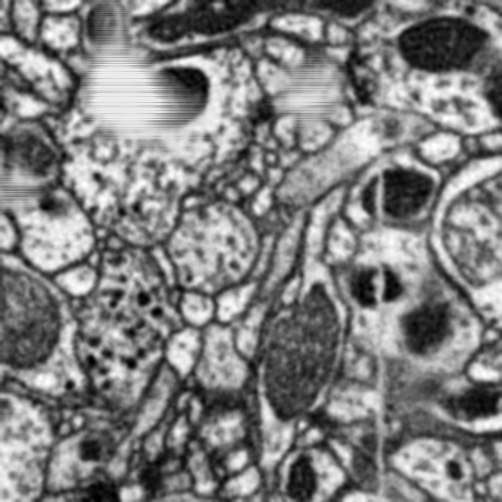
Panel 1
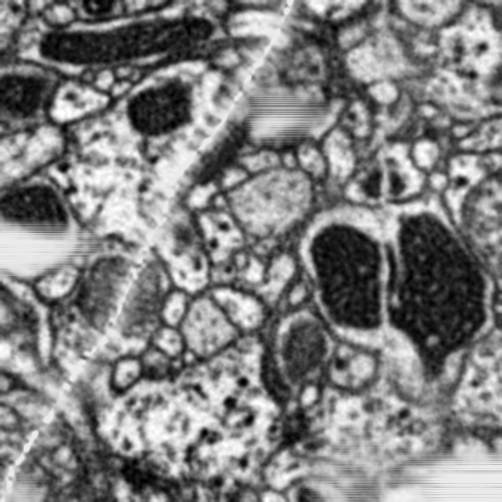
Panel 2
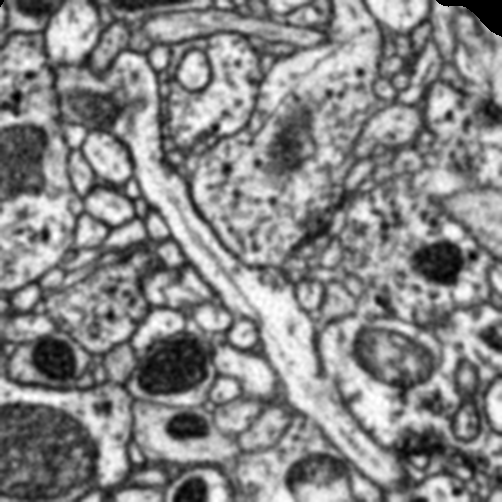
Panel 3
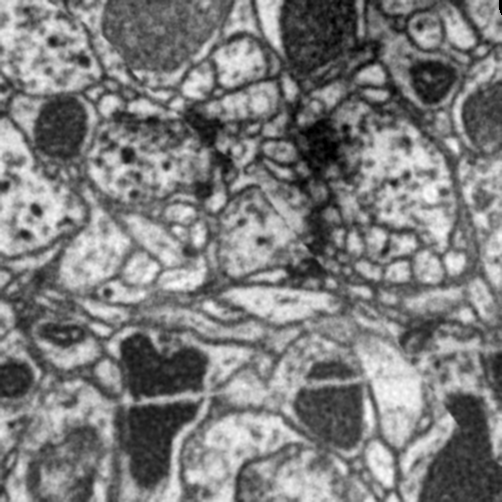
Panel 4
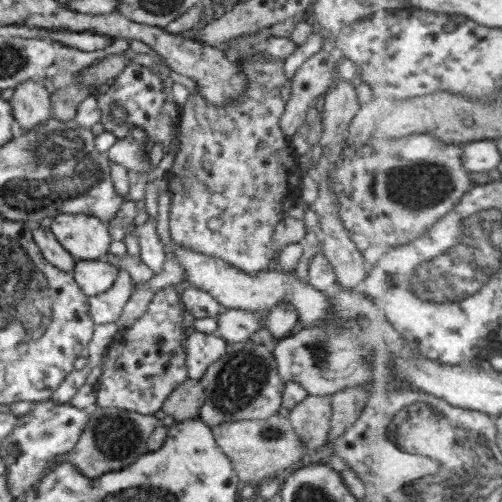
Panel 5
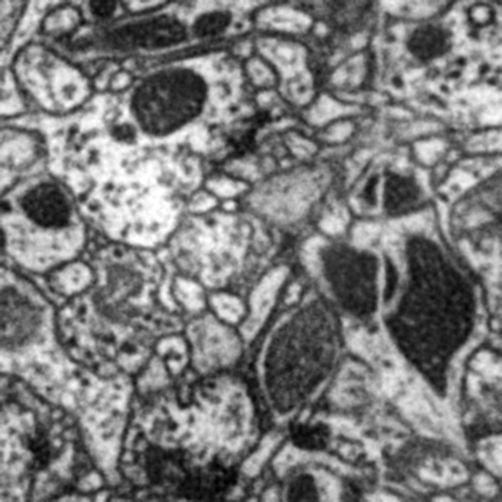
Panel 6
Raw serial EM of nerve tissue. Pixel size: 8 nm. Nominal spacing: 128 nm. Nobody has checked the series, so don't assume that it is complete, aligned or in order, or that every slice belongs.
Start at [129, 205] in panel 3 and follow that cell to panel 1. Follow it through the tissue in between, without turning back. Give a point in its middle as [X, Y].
[80, 281]

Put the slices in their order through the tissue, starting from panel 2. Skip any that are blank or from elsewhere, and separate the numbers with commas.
2, 6, 1, 4, 5, 3

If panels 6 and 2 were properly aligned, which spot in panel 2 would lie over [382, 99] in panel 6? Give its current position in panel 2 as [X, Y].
[385, 94]

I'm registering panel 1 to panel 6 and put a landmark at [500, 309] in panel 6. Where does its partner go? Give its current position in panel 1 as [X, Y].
[500, 309]

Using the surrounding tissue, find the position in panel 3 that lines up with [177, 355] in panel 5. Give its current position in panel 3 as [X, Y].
[138, 310]

